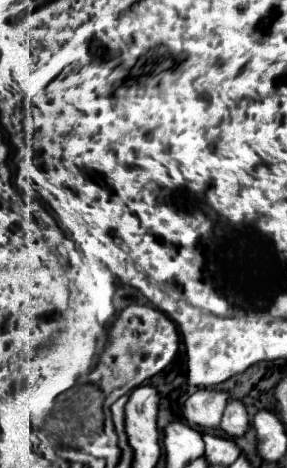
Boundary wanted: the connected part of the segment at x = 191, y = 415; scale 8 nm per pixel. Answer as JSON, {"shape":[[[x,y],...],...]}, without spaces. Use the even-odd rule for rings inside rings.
{"shape":[[[198,390],[184,402],[182,416],[190,426],[216,430],[220,426],[226,404],[228,404],[226,392]]]}

